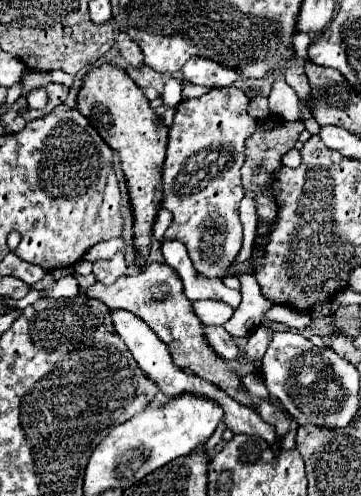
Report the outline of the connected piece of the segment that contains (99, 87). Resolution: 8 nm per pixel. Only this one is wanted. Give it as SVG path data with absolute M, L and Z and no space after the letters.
M110 61L86 73L78 91L76 109L86 119L90 119L102 139L120 155L122 171L130 189L130 203L134 209L134 239L138 251L138 265L142 265L148 255L152 223L156 217L158 203L162 199L162 163L168 129L162 127L162 121L152 111L144 91L130 79L130 75L122 67Z

